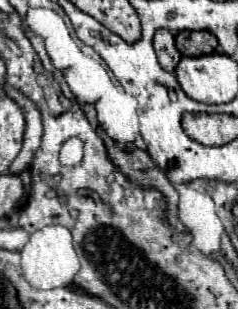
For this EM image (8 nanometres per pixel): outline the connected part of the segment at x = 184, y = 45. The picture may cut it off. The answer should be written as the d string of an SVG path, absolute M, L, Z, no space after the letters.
M183 31L177 37L177 49L183 55L207 55L219 45L217 37L209 31Z

